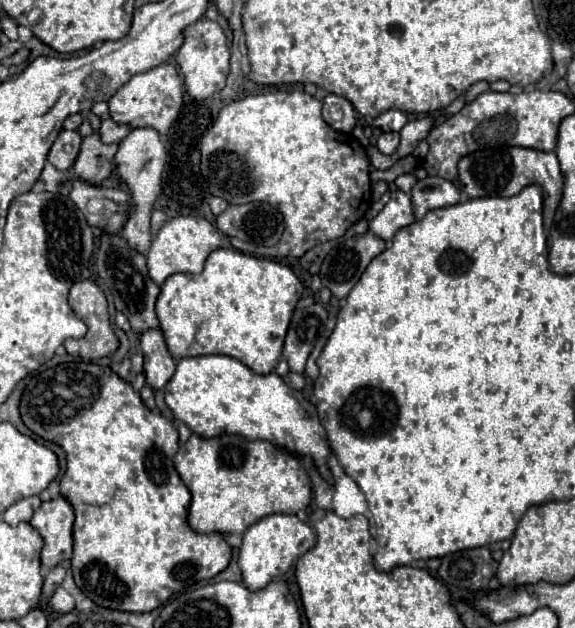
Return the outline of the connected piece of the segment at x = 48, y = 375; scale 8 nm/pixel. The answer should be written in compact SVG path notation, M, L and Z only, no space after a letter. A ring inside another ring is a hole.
M66 362L66 364L58 364L54 368L46 368L42 372L38 372L34 378L30 378L22 400L20 400L20 416L22 422L40 438L50 440L54 444L58 444L64 452L66 452L66 472L60 480L60 494L70 502L72 510L74 510L74 528L72 528L72 538L74 538L74 554L72 554L72 572L74 572L74 580L76 586L90 598L94 600L98 606L104 608L116 608L116 610L128 610L128 612L150 612L154 608L158 608L160 604L164 604L172 594L184 590L186 586L190 586L192 582L200 582L200 580L208 580L212 576L216 576L218 572L222 572L230 558L232 558L232 550L230 546L224 542L222 534L198 534L194 532L186 518L188 518L188 506L190 506L190 492L184 486L184 482L180 480L178 472L174 470L172 458L178 450L178 430L174 428L174 424L164 418L162 414L154 414L150 412L140 394L132 390L132 386L128 382L124 382L118 374L114 374L110 368L92 364L92 362Z

